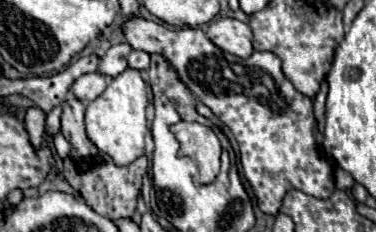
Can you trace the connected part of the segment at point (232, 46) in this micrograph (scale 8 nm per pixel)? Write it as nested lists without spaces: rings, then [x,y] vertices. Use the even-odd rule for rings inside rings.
[[[217,18],[207,28],[207,38],[221,50],[239,58],[249,58],[253,52],[253,32],[245,22],[235,18]]]

